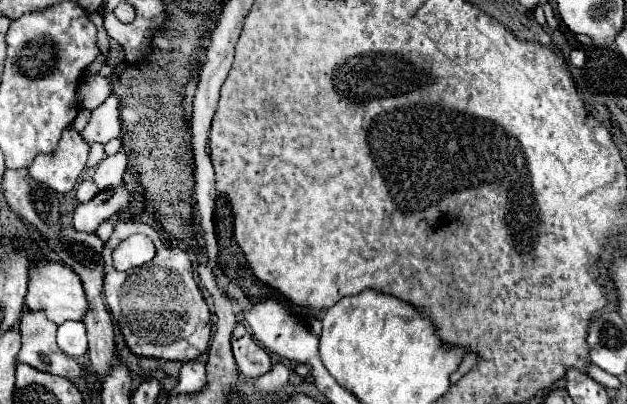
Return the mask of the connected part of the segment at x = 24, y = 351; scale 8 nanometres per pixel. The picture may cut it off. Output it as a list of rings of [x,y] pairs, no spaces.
[[[25,311],[21,321],[21,339],[23,347],[17,355],[17,361],[27,363],[39,371],[47,371],[53,375],[61,375],[67,379],[85,377],[85,367],[75,359],[67,357],[55,341],[57,325],[51,323],[43,313]]]

